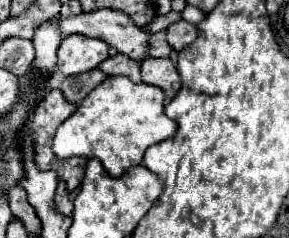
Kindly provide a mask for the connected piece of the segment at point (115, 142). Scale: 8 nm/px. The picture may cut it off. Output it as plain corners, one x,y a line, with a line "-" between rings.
109,76
89,96
77,104
77,110
67,118
53,138
53,152
59,158
85,156
99,158
105,170
119,178
129,168
139,166
149,146
175,136
177,124
165,114
165,94
151,84
135,84
127,76

